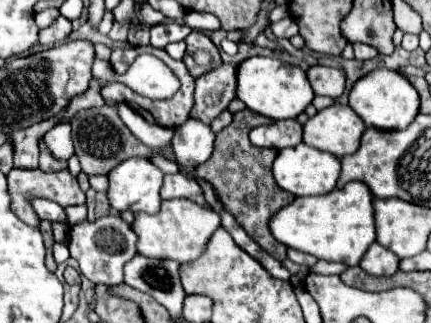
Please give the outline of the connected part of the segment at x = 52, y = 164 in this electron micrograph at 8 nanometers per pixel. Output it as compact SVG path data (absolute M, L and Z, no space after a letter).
M40 141L40 169L42 171L60 171L60 169L66 169L66 161L58 161L56 157L50 157L50 151L46 149L44 141Z

